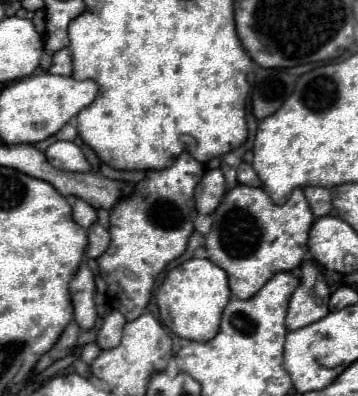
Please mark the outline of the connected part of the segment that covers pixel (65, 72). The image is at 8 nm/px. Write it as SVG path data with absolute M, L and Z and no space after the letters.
M68 48L58 50L54 54L54 60L52 60L52 66L48 68L48 72L60 74L60 76L72 76L72 56L70 56Z

